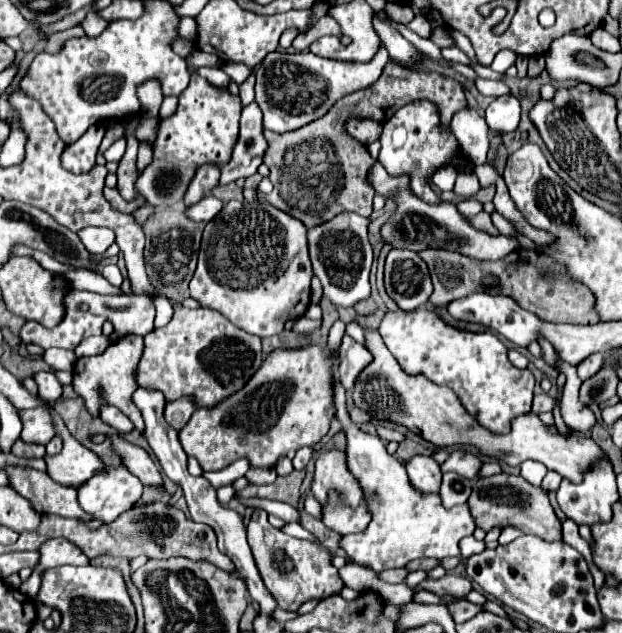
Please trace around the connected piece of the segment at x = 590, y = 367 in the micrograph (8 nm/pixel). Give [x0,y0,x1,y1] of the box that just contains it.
[576,354,604,380]

